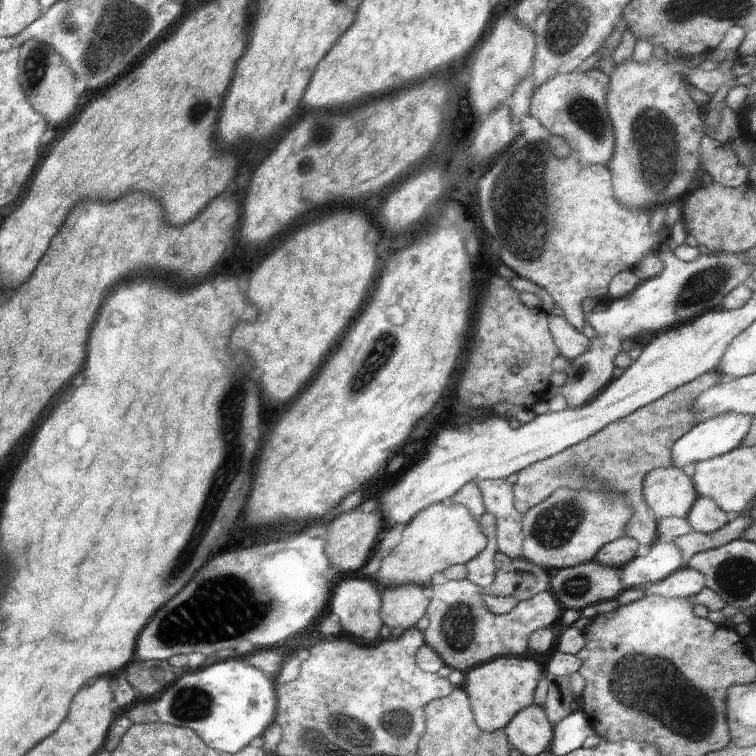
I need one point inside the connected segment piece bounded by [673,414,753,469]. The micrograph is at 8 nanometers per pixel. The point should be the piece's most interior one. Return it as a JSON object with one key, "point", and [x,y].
{"point":[715,437]}

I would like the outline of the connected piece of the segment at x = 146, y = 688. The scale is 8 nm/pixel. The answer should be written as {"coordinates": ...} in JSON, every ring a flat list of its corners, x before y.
{"coordinates":[[134,660,126,666,123,676,138,692,138,697,144,698,163,692,164,688,174,682,174,670,168,661]]}

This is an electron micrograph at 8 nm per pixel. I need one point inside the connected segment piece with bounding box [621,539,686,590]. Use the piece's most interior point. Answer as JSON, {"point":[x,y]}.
{"point":[664,558]}

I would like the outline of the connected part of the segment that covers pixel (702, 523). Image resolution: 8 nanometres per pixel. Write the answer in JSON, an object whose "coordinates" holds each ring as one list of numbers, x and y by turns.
{"coordinates":[[702,496,698,497,693,510,686,517,692,531,700,533,715,533,732,519,729,513,716,506,716,502]]}

